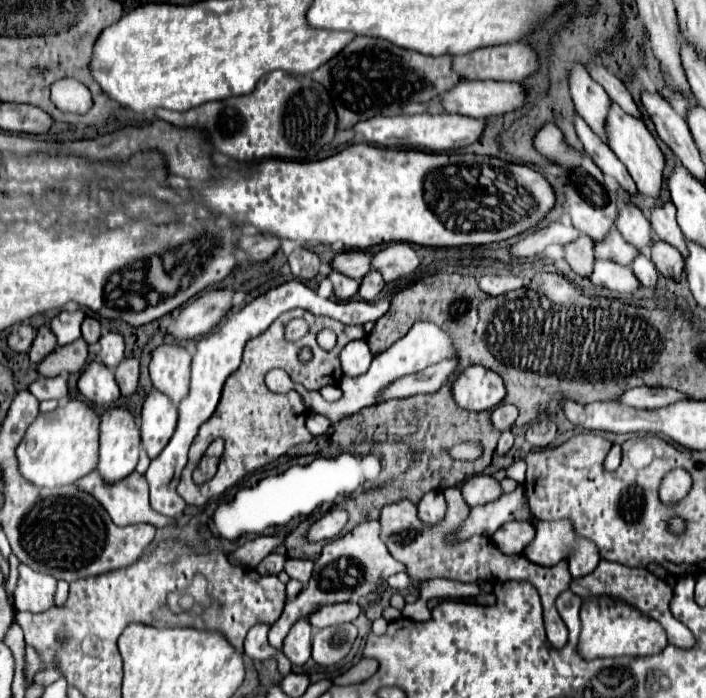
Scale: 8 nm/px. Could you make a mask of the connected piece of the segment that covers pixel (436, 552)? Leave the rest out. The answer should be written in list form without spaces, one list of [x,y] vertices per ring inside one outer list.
[[[475,474],[475,476],[469,476],[463,482],[461,491],[458,487],[449,487],[443,490],[443,494],[447,502],[446,514],[444,519],[434,526],[429,526],[429,524],[419,520],[417,506],[411,500],[397,500],[393,504],[387,504],[381,510],[381,516],[379,516],[381,540],[385,542],[391,556],[395,556],[399,562],[403,562],[407,566],[407,574],[411,576],[411,580],[415,584],[421,582],[421,580],[435,578],[435,576],[437,578],[459,580],[459,582],[475,582],[477,578],[491,580],[491,582],[497,582],[497,580],[499,582],[507,582],[507,580],[527,580],[527,582],[531,582],[537,588],[539,596],[541,596],[547,640],[553,648],[557,648],[557,650],[563,648],[565,642],[567,642],[567,626],[555,610],[555,598],[563,590],[569,588],[571,574],[567,570],[567,564],[561,562],[553,568],[545,568],[545,566],[537,566],[537,564],[529,562],[521,554],[519,556],[507,556],[507,554],[499,552],[497,546],[493,546],[493,542],[487,536],[479,539],[468,539],[461,543],[448,544],[445,537],[454,533],[455,528],[461,526],[461,522],[465,520],[465,514],[469,514],[469,506],[481,506],[481,504],[497,500],[501,496],[501,486],[489,474]]]

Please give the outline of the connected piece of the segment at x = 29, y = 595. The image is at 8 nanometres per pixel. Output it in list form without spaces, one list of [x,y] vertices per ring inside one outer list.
[[[19,564],[19,580],[17,588],[13,592],[15,608],[17,610],[29,610],[29,612],[45,612],[47,608],[55,606],[53,594],[55,594],[57,580],[49,574],[33,572],[27,568],[27,564]]]

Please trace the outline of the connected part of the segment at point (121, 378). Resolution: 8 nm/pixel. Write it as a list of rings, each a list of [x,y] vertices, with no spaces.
[[[123,358],[115,368],[115,380],[121,388],[123,396],[131,396],[137,390],[139,380],[139,360],[137,358]]]

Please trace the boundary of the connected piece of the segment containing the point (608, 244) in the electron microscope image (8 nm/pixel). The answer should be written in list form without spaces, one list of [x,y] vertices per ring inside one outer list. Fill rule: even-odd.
[[[613,228],[613,232],[609,232],[607,240],[603,240],[603,244],[595,244],[595,256],[601,260],[613,260],[621,266],[629,266],[635,256],[639,252],[627,244],[627,240],[617,232],[617,228]]]

